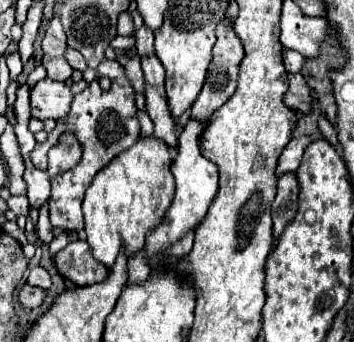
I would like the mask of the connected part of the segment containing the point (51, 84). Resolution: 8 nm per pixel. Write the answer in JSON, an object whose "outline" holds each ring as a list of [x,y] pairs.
{"outline":[[[42,79],[30,89],[32,117],[44,119],[62,119],[72,105],[72,91],[66,83],[54,79]]]}

